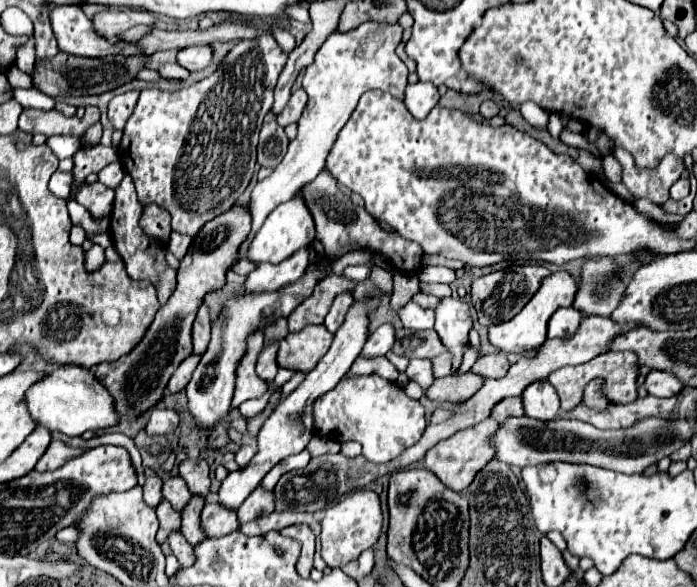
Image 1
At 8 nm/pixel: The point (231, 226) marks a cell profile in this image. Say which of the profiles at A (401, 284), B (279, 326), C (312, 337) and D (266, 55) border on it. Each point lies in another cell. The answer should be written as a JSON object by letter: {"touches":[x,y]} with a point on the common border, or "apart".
{"A":"apart","B":"apart","C":"apart","D":{"touches":[213,218]}}

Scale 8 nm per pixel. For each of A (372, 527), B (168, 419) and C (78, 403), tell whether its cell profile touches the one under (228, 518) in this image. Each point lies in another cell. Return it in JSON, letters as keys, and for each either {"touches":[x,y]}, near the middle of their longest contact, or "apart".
{"A":"apart","B":"apart","C":"apart"}

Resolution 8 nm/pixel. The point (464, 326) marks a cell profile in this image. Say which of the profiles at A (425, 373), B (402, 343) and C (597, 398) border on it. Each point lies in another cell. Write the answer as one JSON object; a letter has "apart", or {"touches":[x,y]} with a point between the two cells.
{"A":"apart","B":{"touches":[440,338]},"C":"apart"}

